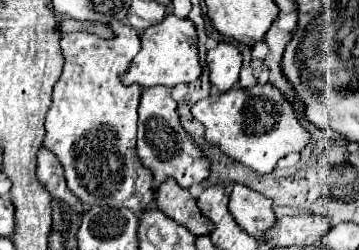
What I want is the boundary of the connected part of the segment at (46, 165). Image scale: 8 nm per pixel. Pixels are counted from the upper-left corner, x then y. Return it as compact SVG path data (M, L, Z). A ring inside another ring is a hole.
M45 146L37 154L37 176L47 186L51 196L63 200L73 212L83 210L81 200L77 200L77 196L67 188L65 176L61 170L61 162L57 162L57 156L51 150L47 150Z

